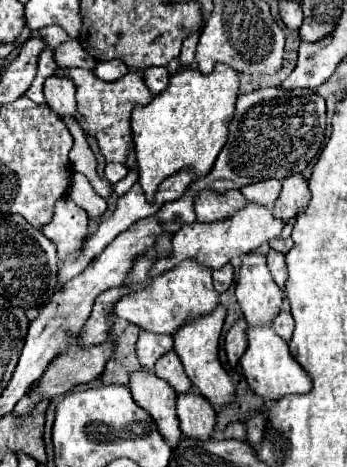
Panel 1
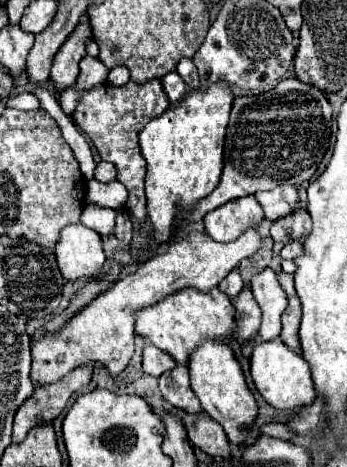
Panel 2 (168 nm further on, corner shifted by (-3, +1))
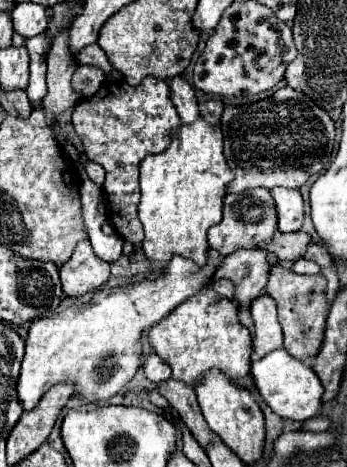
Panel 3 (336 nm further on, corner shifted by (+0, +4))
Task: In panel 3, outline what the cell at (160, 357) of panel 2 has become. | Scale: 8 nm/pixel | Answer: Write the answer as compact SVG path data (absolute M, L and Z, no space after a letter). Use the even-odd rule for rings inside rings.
M150 352L150 356L146 356L142 368L144 368L146 378L148 378L150 382L154 382L154 384L158 384L158 382L162 382L162 380L168 380L170 374L172 374L170 366L168 366L156 352Z

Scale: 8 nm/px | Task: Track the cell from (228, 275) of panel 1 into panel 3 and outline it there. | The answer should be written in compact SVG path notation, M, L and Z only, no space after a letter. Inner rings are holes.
M226 278L214 280L214 282L212 282L212 288L214 288L220 296L224 296L224 298L230 298L230 300L232 300L232 296L234 296L234 284L232 284L230 280L226 280Z

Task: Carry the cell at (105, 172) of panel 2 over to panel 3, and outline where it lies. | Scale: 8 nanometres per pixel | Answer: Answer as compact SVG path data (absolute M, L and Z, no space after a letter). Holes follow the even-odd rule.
M86 162L84 164L84 170L86 170L86 174L88 174L88 178L92 180L92 182L96 182L98 186L102 186L102 182L104 182L104 176L106 176L106 172L102 170L102 166L98 166L96 162Z

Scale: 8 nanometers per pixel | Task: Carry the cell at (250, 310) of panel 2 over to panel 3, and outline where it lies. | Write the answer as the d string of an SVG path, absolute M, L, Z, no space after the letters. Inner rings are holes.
M236 250L234 254L226 256L222 266L216 270L216 274L222 274L222 278L228 278L234 282L234 300L238 306L250 306L250 300L256 298L262 288L268 282L268 260L264 250Z

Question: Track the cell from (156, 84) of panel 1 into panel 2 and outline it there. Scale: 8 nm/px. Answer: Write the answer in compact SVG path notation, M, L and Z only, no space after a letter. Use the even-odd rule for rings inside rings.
M167 73L163 79L161 79L161 83L163 83L163 89L165 89L165 93L169 95L169 101L175 105L175 103L179 103L179 101L183 101L183 97L187 95L187 87L185 87L185 83L183 83L183 79L179 77L179 73Z

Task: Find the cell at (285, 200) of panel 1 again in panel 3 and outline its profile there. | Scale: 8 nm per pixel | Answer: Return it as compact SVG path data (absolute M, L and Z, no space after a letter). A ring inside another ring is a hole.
M276 232L274 238L266 244L266 250L274 252L280 260L294 262L304 256L308 242L310 242L310 236L306 232L290 232L290 234Z

